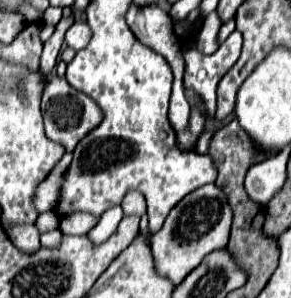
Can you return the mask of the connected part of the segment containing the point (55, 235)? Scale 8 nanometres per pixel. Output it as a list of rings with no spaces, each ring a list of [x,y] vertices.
[[[55,229],[40,235],[41,245],[48,248],[53,248],[61,242],[63,233],[60,229]]]

